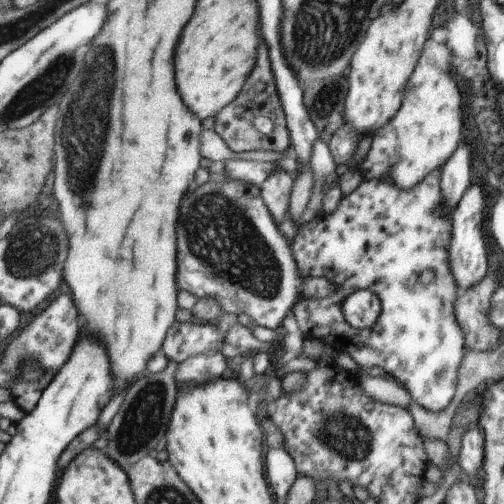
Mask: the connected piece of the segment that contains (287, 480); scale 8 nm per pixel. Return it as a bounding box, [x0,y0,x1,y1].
[268,450,297,498]

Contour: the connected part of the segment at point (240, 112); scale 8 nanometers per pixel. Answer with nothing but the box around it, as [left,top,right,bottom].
[214,42,290,153]

